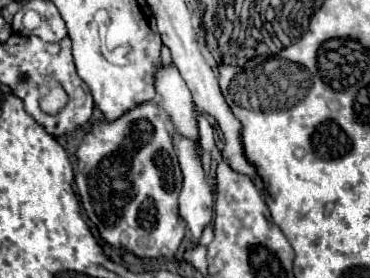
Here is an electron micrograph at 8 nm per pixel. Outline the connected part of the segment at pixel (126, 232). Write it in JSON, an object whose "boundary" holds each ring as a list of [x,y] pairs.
{"boundary":[[[143,102],[115,122],[93,124],[91,132],[85,134],[81,146],[77,148],[77,160],[79,164],[75,172],[75,184],[81,196],[81,206],[85,208],[89,220],[97,226],[99,236],[109,246],[125,248],[137,258],[175,256],[187,230],[177,206],[183,176],[173,150],[173,140],[169,136],[169,126],[155,102]]]}

